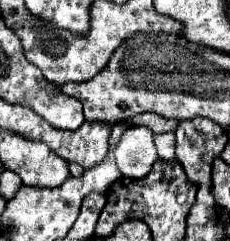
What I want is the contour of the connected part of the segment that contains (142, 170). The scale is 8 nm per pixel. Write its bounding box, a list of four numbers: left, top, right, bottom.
[114,127,158,179]

